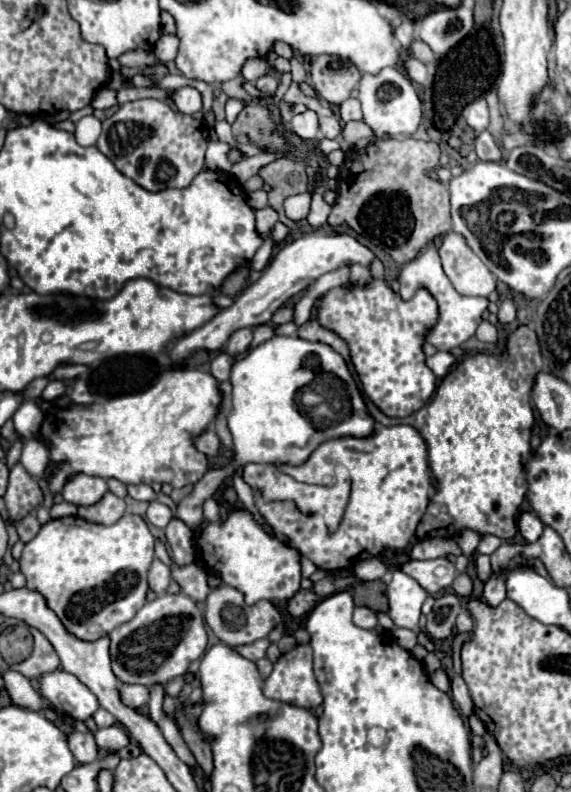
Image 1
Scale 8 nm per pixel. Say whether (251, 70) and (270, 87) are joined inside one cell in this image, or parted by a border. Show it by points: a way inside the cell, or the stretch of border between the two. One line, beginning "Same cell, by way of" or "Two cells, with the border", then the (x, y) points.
Two cells, with the border (255, 84), (256, 81), (260, 79), (260, 77), (265, 77), (266, 75), (273, 75), (279, 78)

